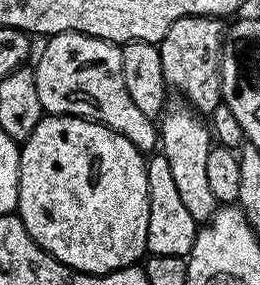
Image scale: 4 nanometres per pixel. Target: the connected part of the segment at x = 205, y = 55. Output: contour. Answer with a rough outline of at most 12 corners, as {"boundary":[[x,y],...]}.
{"boundary":[[176,19],[157,42],[167,86],[210,115],[223,104],[223,22]]}

